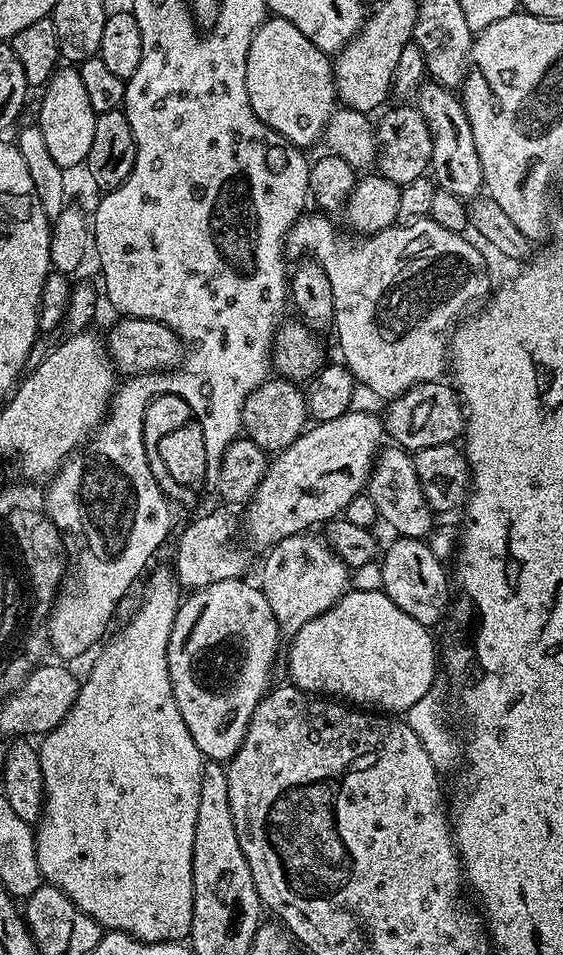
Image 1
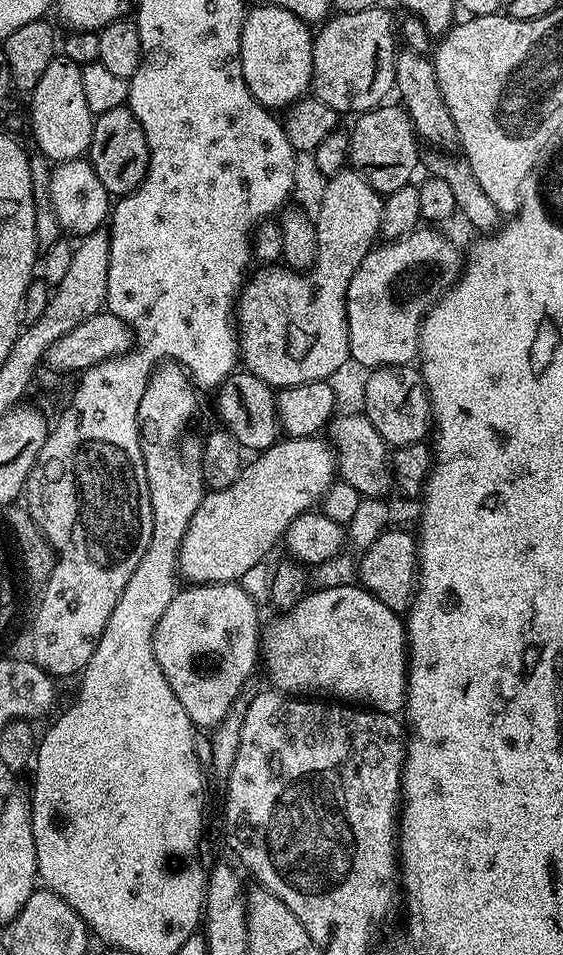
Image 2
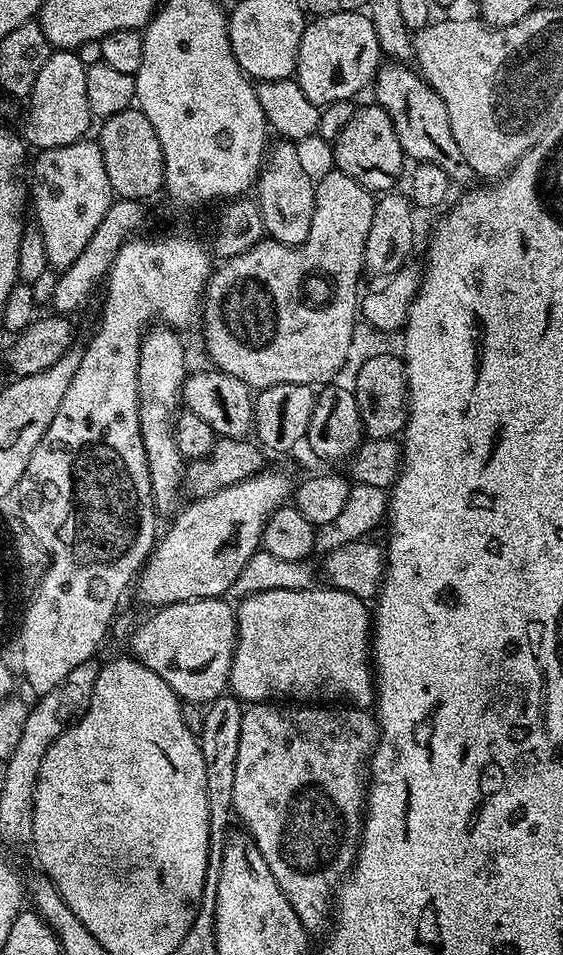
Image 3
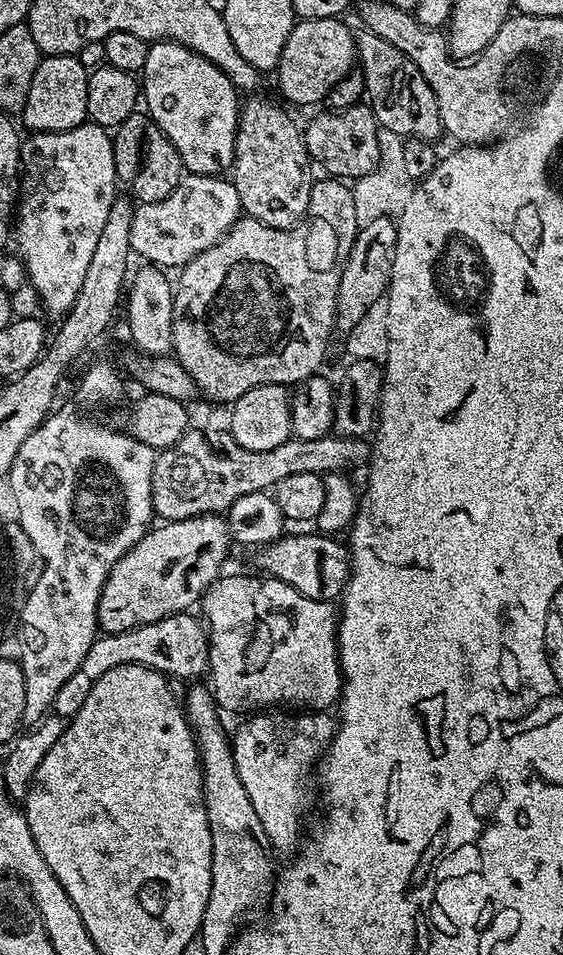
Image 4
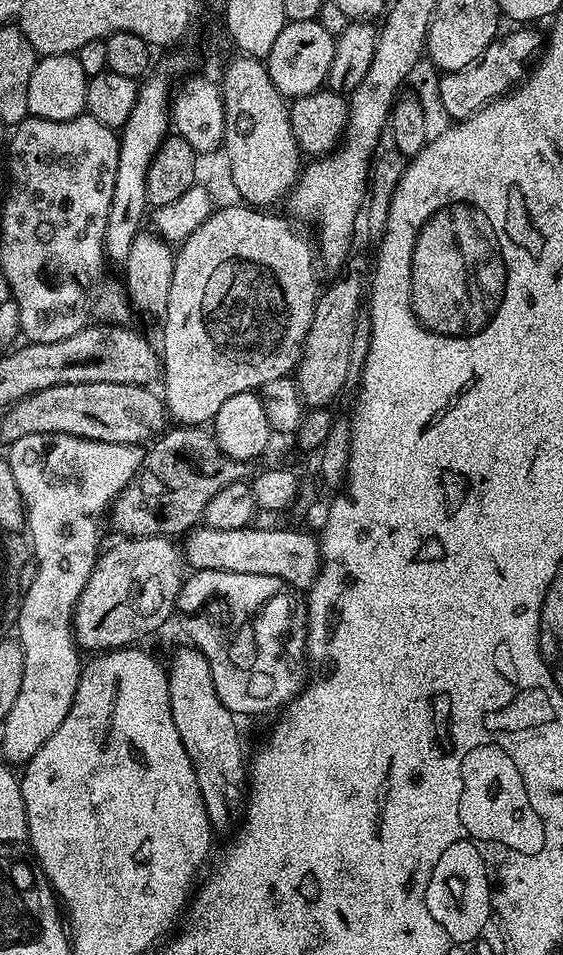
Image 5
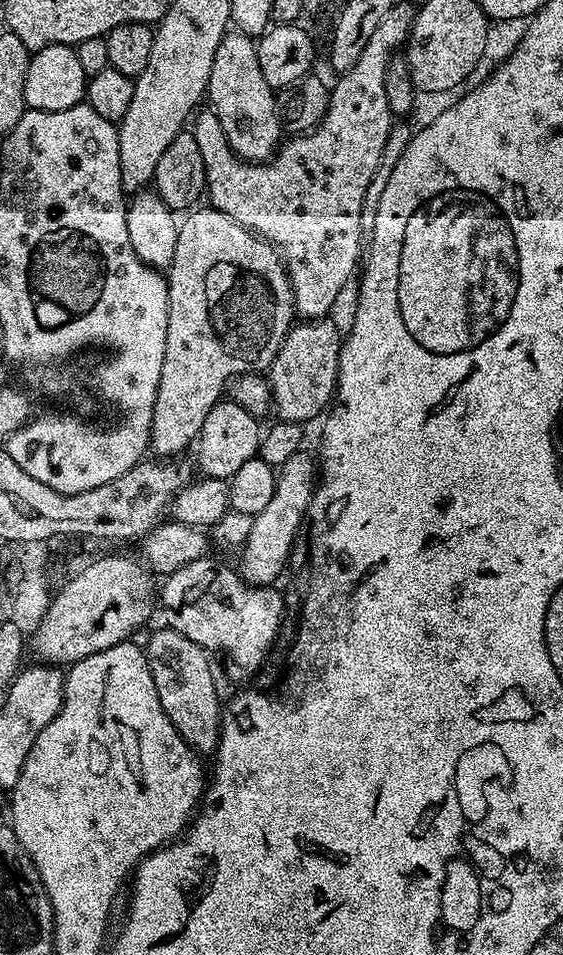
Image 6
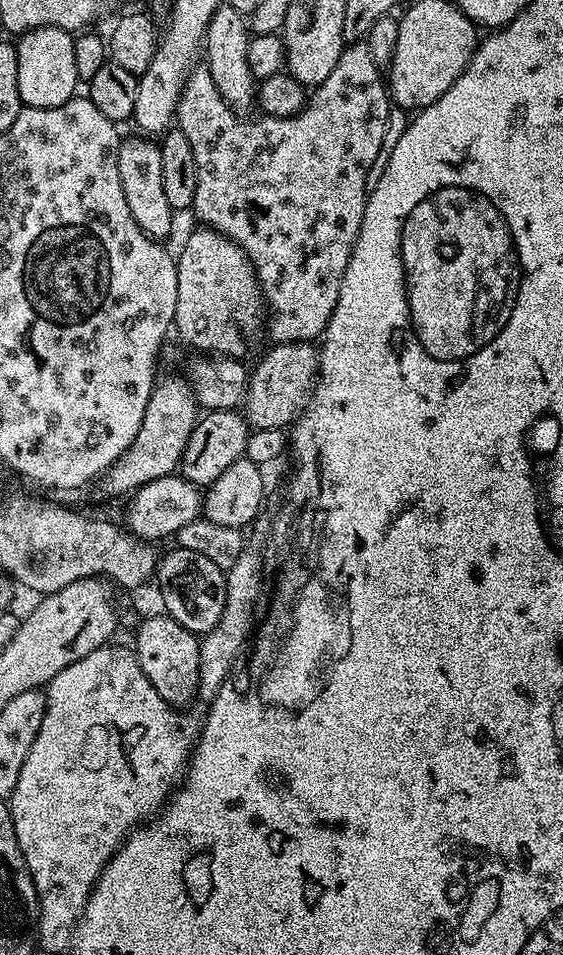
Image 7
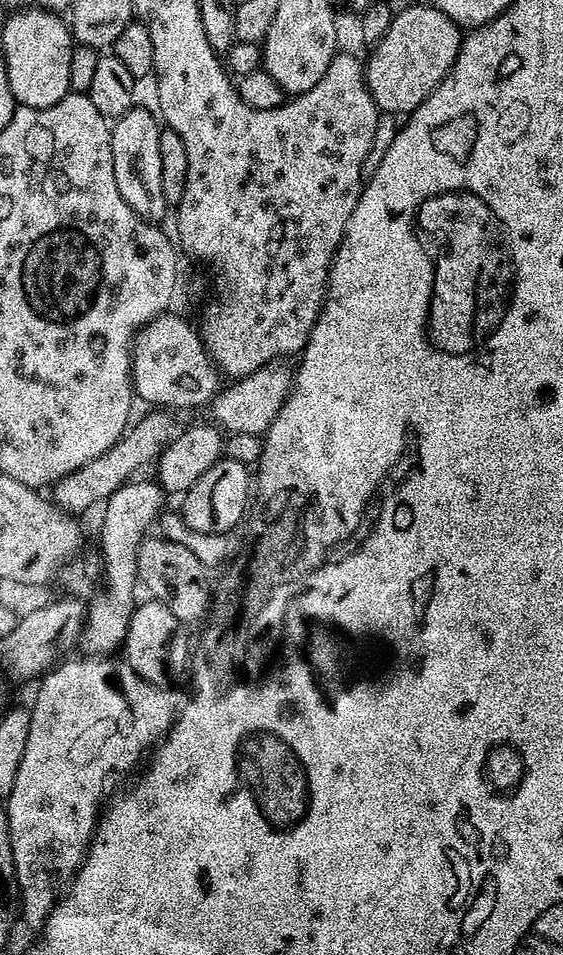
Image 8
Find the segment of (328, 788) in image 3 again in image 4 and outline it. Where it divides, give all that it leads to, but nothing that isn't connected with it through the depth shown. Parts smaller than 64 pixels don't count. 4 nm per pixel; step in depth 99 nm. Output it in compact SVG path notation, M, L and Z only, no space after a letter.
M264 710L259 714L249 715L231 733L234 766L246 794L254 805L254 814L262 822L271 847L280 852L295 853L300 844L300 831L304 828L304 819L308 811L318 804L318 784L314 779L314 769L321 763L322 757L336 732L337 721L328 717L324 710Z

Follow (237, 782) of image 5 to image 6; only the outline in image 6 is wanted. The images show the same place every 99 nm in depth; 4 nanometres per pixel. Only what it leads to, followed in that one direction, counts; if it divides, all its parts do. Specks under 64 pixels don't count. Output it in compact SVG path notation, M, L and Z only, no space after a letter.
M163 626L146 643L150 674L158 690L158 702L166 710L166 718L174 722L174 730L197 754L215 753L220 745L220 722L222 719L222 700L216 693L216 680L212 677L212 664L209 653L190 642L180 632L170 626Z

